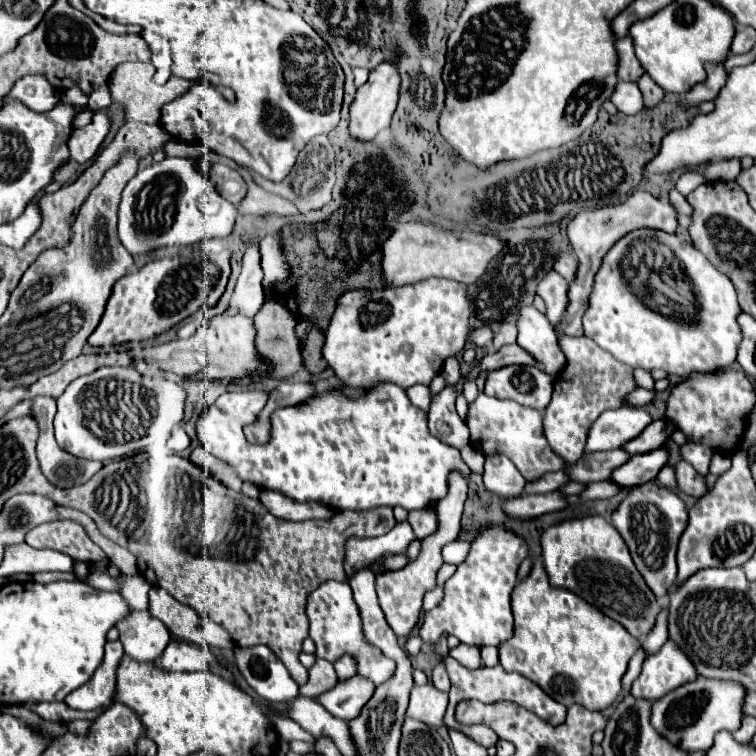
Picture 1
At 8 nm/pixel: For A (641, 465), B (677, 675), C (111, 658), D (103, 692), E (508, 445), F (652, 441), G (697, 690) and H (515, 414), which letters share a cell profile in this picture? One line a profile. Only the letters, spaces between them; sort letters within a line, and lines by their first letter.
A
B
C D
E H
F
G

